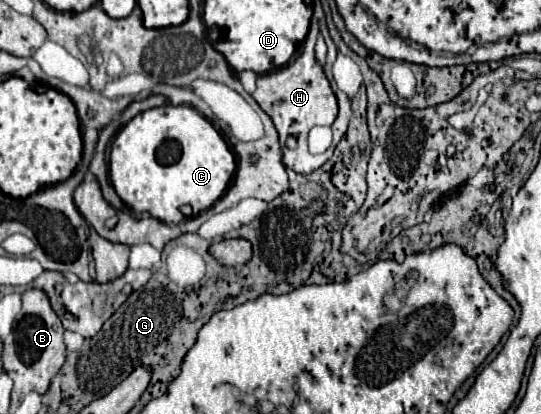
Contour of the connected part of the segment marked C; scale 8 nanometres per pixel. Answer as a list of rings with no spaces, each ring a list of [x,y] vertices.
[[[163,105],[153,107],[137,117],[133,117],[129,123],[121,127],[117,137],[113,139],[111,153],[109,153],[109,175],[113,181],[113,187],[117,195],[137,213],[151,213],[153,217],[165,221],[165,223],[181,223],[185,215],[181,213],[183,205],[193,207],[193,215],[199,215],[201,211],[215,205],[215,201],[227,191],[233,175],[237,169],[235,153],[227,145],[225,137],[213,127],[209,119],[199,115],[189,105]]]

